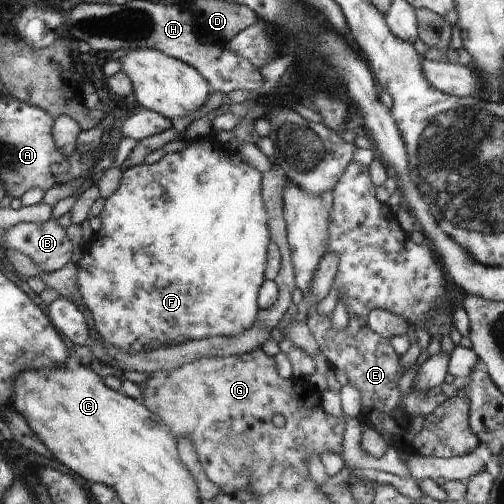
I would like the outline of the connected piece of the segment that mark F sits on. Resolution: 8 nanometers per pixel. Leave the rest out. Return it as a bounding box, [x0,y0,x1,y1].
[78,134,272,352]

